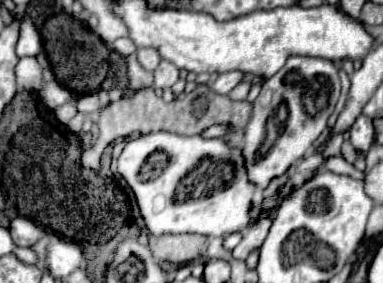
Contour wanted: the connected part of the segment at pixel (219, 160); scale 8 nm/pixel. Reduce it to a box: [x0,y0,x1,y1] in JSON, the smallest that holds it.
[118,131,258,237]

